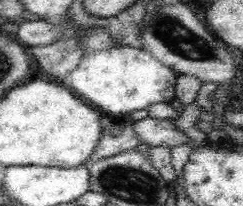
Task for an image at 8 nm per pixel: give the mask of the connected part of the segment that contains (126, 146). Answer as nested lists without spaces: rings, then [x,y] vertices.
[[[131,122],[113,124],[108,130],[102,129],[92,154],[83,162],[83,165],[89,168],[100,159],[110,158],[116,154],[122,154],[124,151],[132,150],[138,145],[138,139],[134,136]]]

